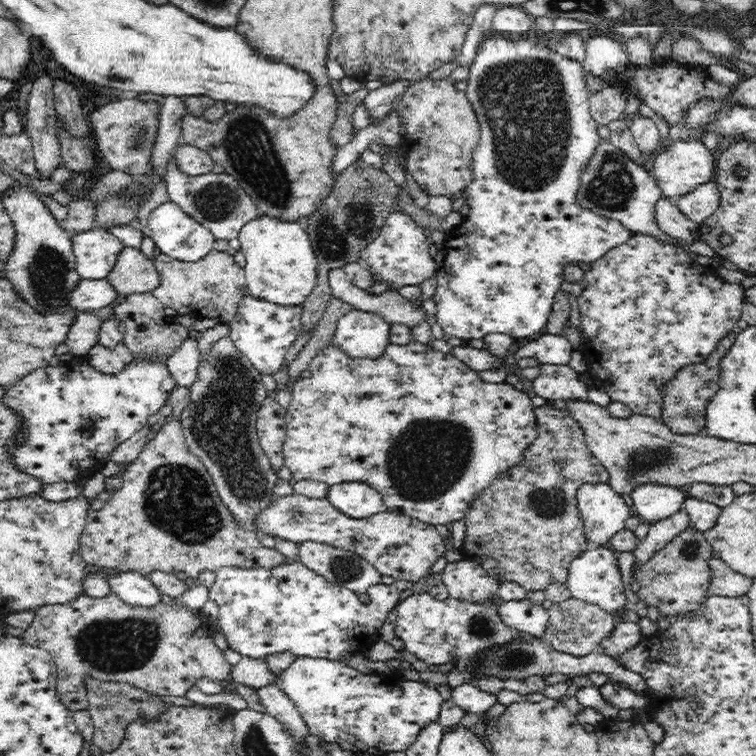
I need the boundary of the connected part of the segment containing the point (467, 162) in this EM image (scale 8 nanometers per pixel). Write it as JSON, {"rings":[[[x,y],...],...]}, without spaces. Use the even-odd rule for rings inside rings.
{"rings":[[[424,78],[406,86],[395,110],[408,136],[406,140],[410,140],[410,162],[406,162],[408,172],[423,192],[428,196],[447,197],[464,192],[471,184],[472,154],[481,137],[477,115],[468,95],[458,92],[448,80],[432,82]],[[412,152],[420,156],[414,156]]]}

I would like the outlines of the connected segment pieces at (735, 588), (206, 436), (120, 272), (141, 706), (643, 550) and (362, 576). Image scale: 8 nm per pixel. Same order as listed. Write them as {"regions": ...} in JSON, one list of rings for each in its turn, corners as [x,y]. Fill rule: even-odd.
{"regions":[[[[717,556],[710,558],[709,567],[713,571],[709,586],[712,595],[736,598],[750,590],[753,579],[733,571]]],[[[229,336],[220,338],[214,344],[210,356],[200,362],[198,380],[188,386],[190,400],[178,420],[189,453],[204,463],[222,502],[241,524],[246,524],[254,532],[251,522],[255,520],[255,514],[274,496],[278,480],[257,435],[257,412],[268,396],[260,374]]],[[[134,247],[122,248],[108,283],[118,295],[150,293],[160,284],[155,262]]],[[[84,678],[87,690],[88,712],[95,728],[90,743],[94,743],[102,752],[113,751],[124,740],[127,726],[138,717],[150,720],[170,708],[169,704],[161,700],[161,696],[142,691],[127,682],[106,682],[96,678]]],[[[684,507],[664,520],[650,523],[646,537],[639,541],[636,550],[633,550],[635,564],[650,559],[656,549],[662,548],[675,536],[678,536],[678,533],[684,532],[690,527],[689,513],[685,511]]],[[[314,541],[298,543],[297,548],[301,563],[305,564],[306,568],[325,577],[325,579],[332,584],[346,587],[359,594],[364,594],[365,590],[370,585],[378,584],[380,582],[381,574],[367,560],[358,556],[355,552]]]]}

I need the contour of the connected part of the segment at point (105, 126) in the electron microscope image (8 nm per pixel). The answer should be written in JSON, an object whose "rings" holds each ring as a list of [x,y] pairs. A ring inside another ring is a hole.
{"rings":[[[134,99],[113,100],[98,106],[94,114],[90,114],[89,126],[96,138],[98,150],[112,171],[123,171],[130,175],[145,177],[155,171],[153,150],[159,134],[160,106],[154,102],[140,102]]]}

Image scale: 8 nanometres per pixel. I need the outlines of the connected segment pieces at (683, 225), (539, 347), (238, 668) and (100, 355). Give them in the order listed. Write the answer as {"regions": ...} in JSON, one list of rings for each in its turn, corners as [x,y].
{"regions":[[[[665,197],[657,202],[655,220],[658,227],[677,240],[694,243],[701,238],[700,224],[682,215],[673,199]]],[[[545,333],[524,347],[514,349],[513,356],[515,359],[531,356],[536,358],[540,364],[550,363],[570,366],[574,351],[574,347],[564,335]]],[[[242,656],[242,659],[232,668],[230,682],[244,684],[251,688],[263,688],[268,684],[275,684],[278,676],[274,675],[264,659],[254,659]]],[[[120,341],[114,348],[104,347],[98,342],[91,348],[85,358],[97,371],[106,374],[118,374],[123,371],[127,364],[133,361],[131,349],[124,345],[124,341]]]]}

